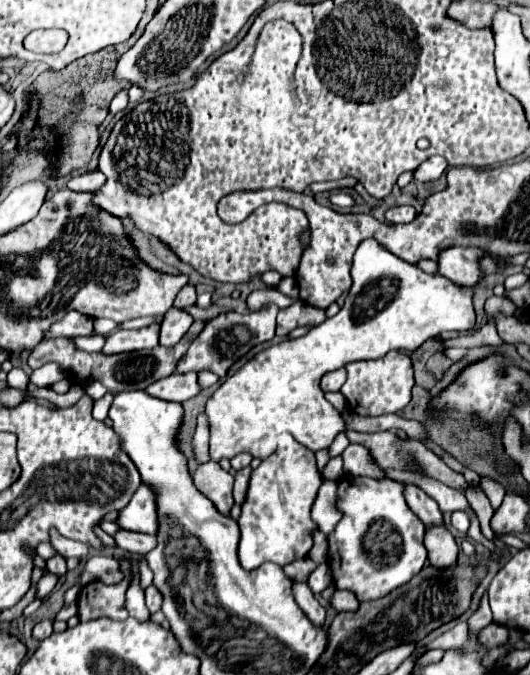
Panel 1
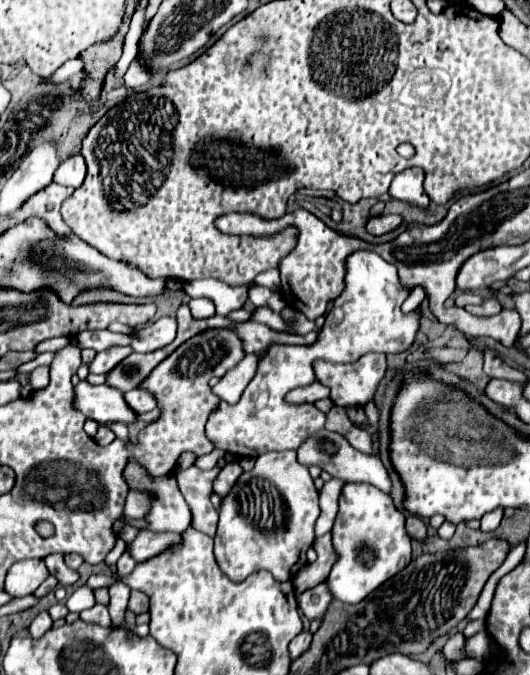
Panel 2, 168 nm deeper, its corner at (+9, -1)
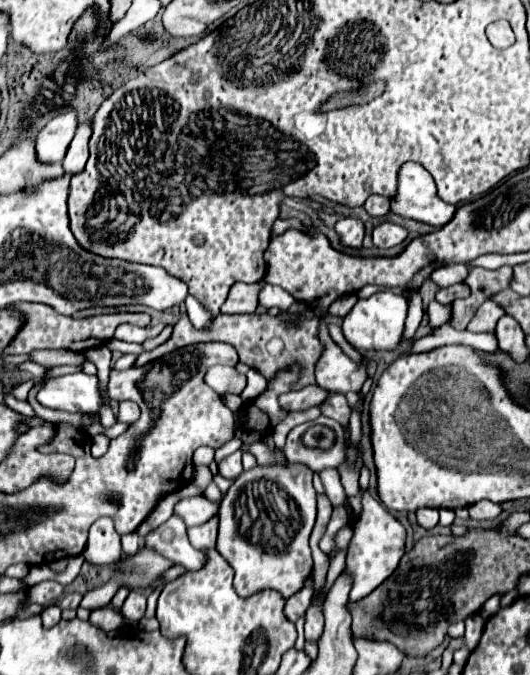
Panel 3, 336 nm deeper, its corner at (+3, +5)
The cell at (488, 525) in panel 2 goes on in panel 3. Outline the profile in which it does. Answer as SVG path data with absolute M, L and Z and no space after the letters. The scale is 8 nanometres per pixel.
M479 501L475 503L475 507L469 507L469 513L471 513L471 519L477 519L477 521L483 521L483 519L495 519L501 515L501 505L497 503L491 503L491 501Z

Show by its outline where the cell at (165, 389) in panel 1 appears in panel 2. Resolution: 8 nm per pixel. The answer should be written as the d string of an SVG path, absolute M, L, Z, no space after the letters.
M131 389L131 391L127 391L123 397L125 397L127 405L129 405L137 415L147 413L147 411L153 411L153 407L155 407L155 397L153 397L149 391L145 391L145 389Z

